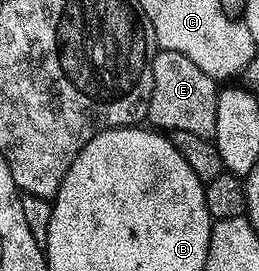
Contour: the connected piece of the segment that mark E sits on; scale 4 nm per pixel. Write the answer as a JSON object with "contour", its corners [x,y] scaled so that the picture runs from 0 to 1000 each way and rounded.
{"contour":[[[629,185],[606,188],[587,218],[587,343],[571,395],[568,454],[591,476],[660,494],[680,483],[792,502],[834,498],[842,435],[842,310],[803,280],[718,199],[672,199]]]}

